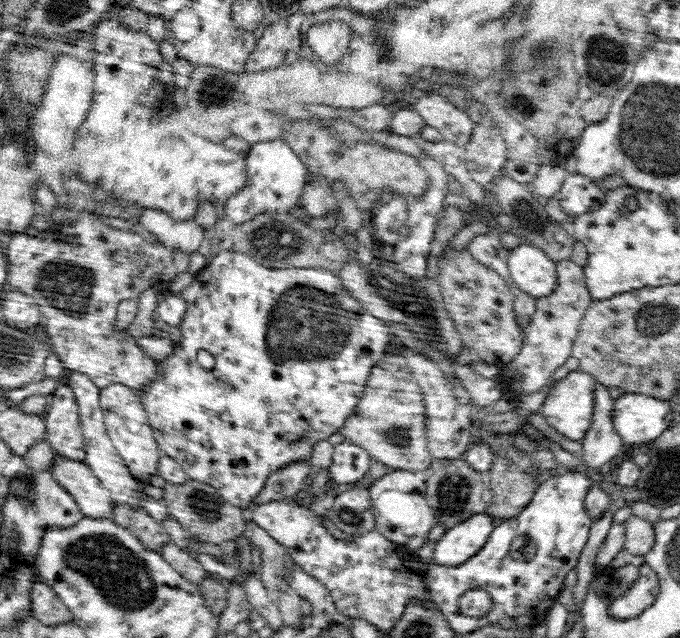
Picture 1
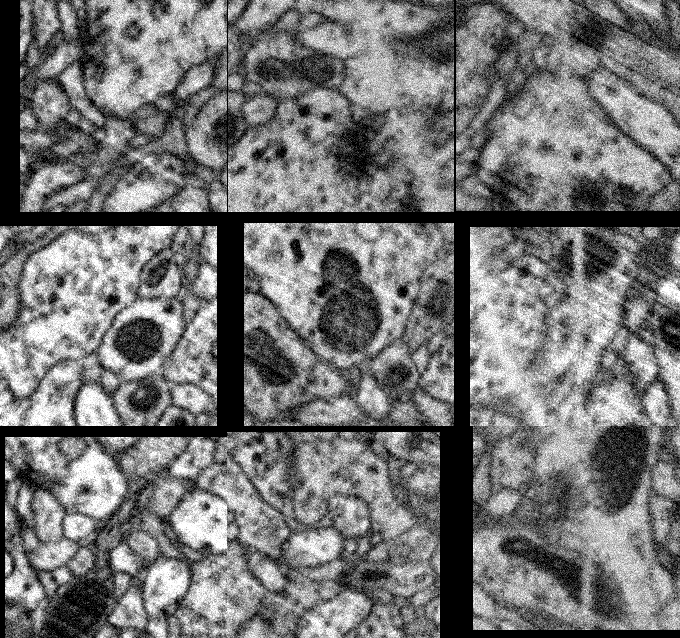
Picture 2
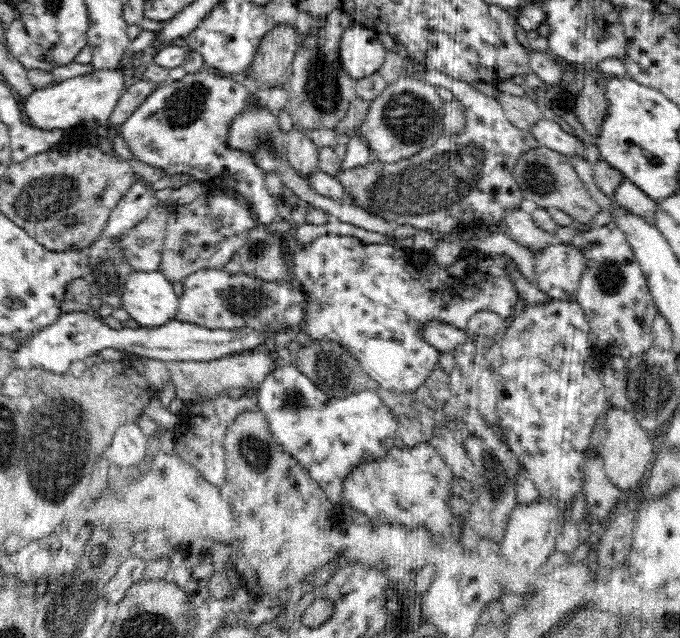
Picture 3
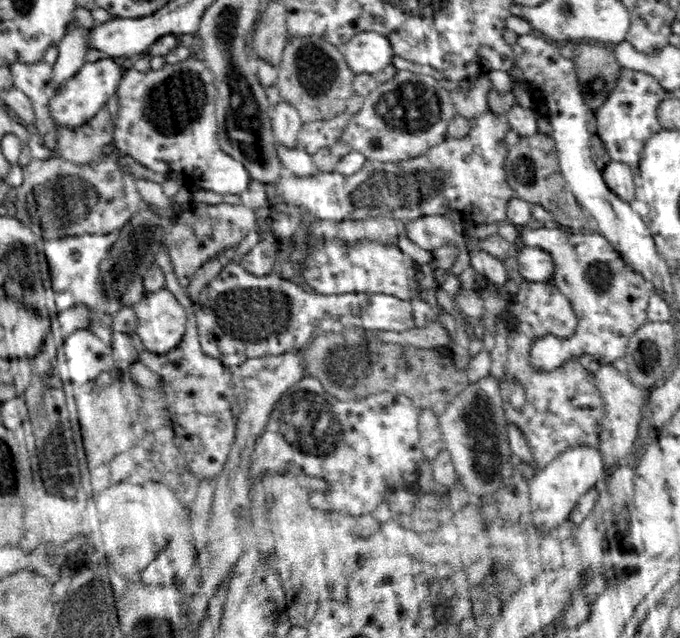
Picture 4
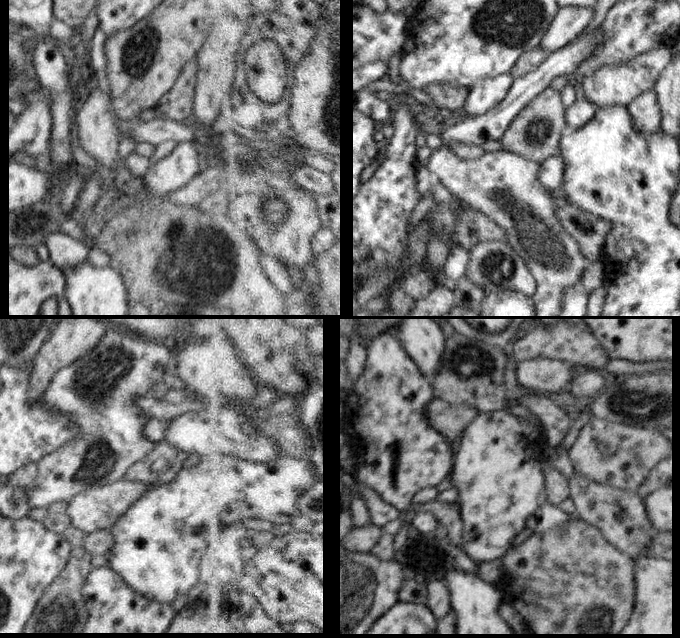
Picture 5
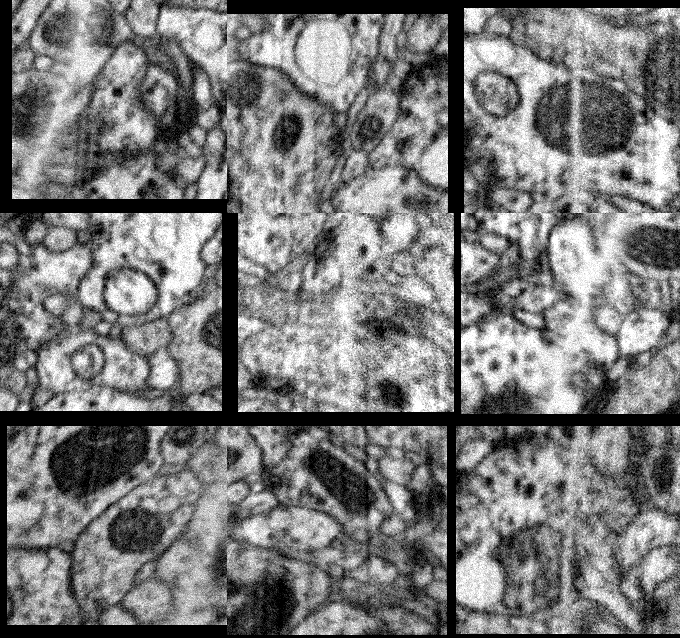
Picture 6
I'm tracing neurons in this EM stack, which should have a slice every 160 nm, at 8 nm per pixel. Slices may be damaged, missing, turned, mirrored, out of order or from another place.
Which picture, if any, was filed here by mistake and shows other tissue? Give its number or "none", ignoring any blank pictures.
none

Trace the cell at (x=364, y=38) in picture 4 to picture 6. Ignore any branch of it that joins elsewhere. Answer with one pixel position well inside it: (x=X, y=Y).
(x=570, y=255)

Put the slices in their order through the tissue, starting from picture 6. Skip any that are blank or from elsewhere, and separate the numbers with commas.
6, 2, 1, 5, 3, 4

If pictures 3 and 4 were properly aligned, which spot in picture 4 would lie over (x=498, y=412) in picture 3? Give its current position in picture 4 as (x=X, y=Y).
(x=513, y=406)

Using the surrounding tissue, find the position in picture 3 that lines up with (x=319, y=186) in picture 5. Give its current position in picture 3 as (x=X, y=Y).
(x=94, y=610)

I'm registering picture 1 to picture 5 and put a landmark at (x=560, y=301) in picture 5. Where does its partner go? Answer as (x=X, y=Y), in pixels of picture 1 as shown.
(x=363, y=464)

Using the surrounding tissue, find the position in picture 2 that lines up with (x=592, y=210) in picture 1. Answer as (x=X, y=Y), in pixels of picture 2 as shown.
(x=366, y=616)

